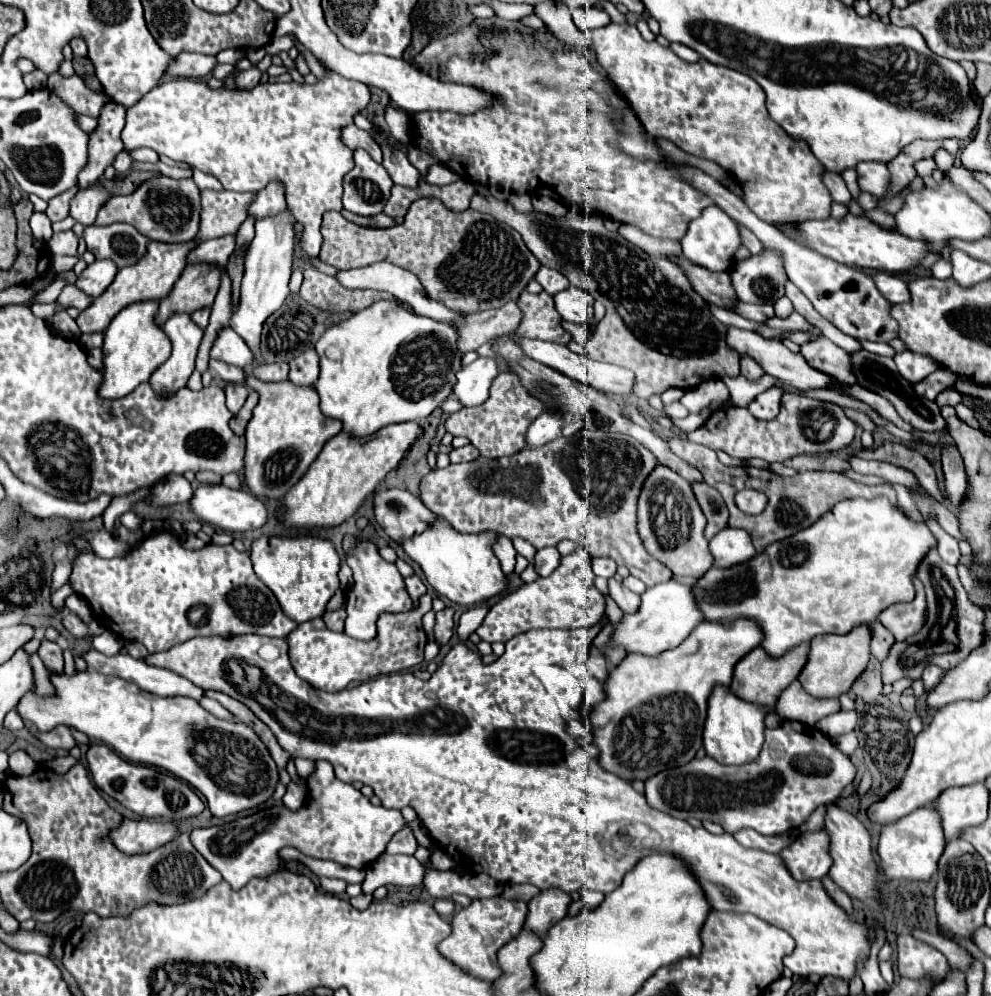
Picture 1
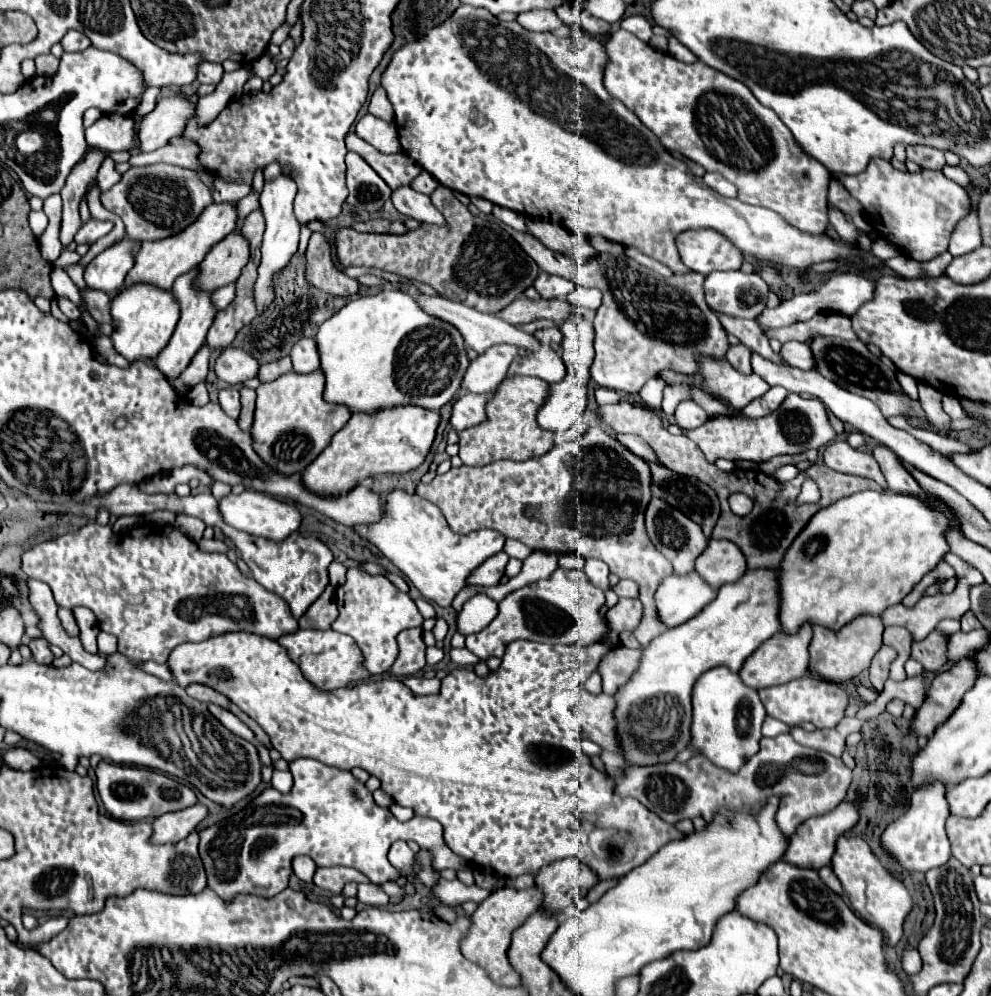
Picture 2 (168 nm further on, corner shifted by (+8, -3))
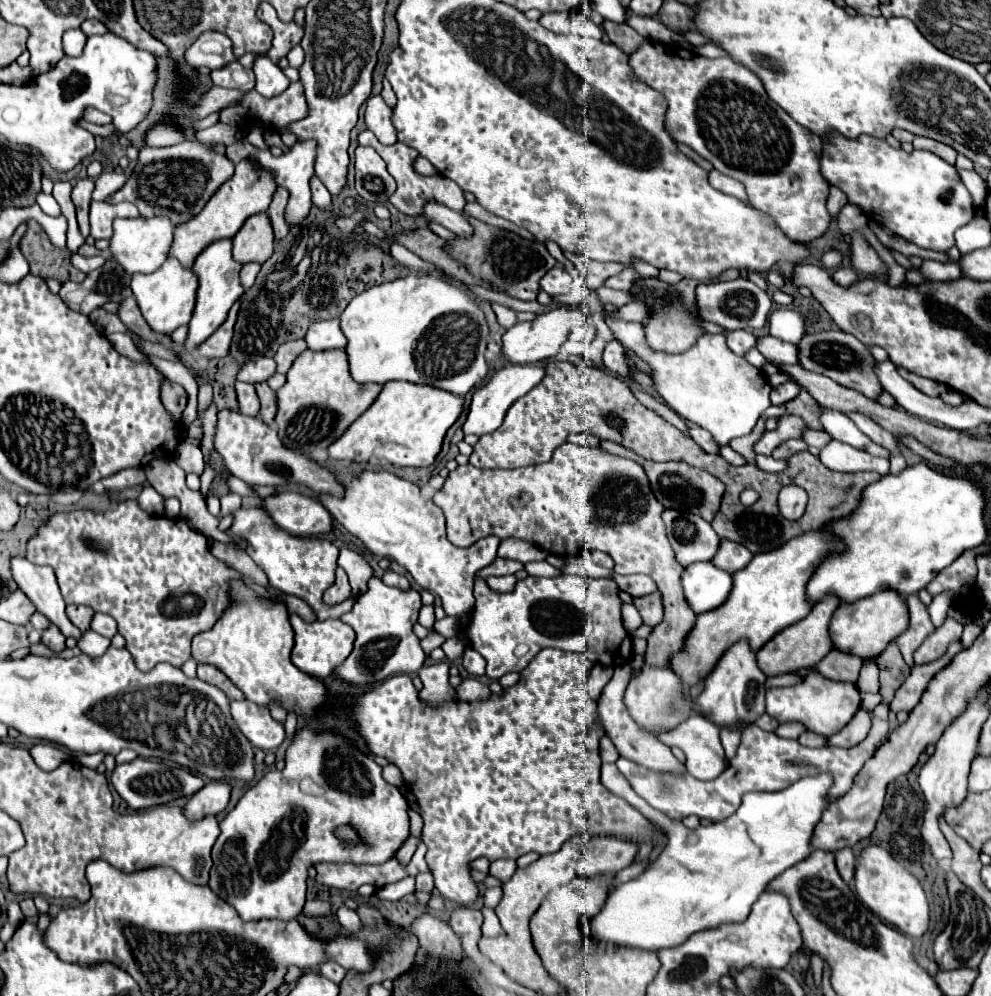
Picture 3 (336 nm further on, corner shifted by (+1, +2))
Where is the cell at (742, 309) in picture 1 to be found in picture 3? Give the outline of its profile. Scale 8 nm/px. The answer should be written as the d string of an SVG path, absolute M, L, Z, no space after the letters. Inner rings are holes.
M838 268L838 270L834 272L834 282L840 284L842 288L848 288L848 286L852 286L852 284L858 282L858 280L860 280L860 276L858 276L858 272L852 270L852 268Z

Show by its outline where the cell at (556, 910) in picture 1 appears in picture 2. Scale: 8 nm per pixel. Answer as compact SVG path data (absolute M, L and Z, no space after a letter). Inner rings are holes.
M577 857L553 861L535 875L535 885L545 895L543 907L555 915L573 903L575 895L585 897L587 891L597 883L599 877L593 875L593 869L589 869Z

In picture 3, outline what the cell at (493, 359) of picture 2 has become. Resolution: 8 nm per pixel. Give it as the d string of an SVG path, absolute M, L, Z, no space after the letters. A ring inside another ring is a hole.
M558 308L546 314L540 314L532 322L520 322L504 332L502 336L502 352L506 364L534 364L540 360L548 360L554 354L558 354L558 348L568 338L568 332L576 326L584 326L588 322L588 308Z

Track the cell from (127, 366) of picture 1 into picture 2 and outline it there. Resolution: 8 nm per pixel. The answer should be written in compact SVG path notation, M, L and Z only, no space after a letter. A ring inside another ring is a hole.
M133 283L113 297L111 315L115 329L111 341L115 349L129 361L137 361L141 357L157 357L159 351L169 343L179 321L179 303L173 297L173 291L165 291L149 283Z

